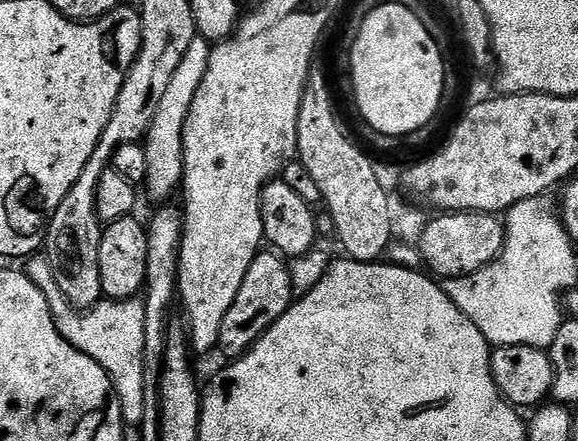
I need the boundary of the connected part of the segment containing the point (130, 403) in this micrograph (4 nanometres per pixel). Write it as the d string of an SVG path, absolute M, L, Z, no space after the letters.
M30 257L25 260L26 276L44 293L48 309L54 318L59 333L80 353L92 357L96 365L108 373L114 382L114 394L118 401L120 419L126 425L141 424L144 417L144 373L142 372L142 354L144 353L144 302L141 298L115 301L103 298L96 307L83 313L74 308L60 293L56 277L52 277L48 261L44 257Z

